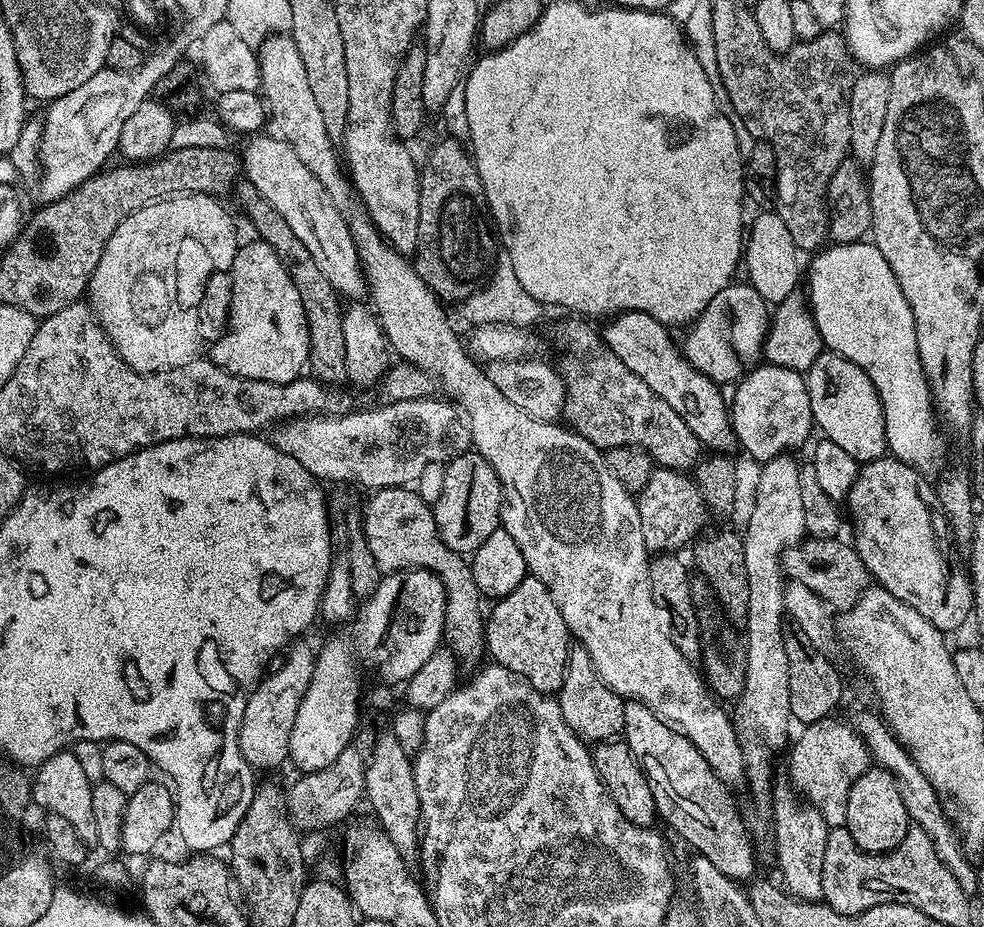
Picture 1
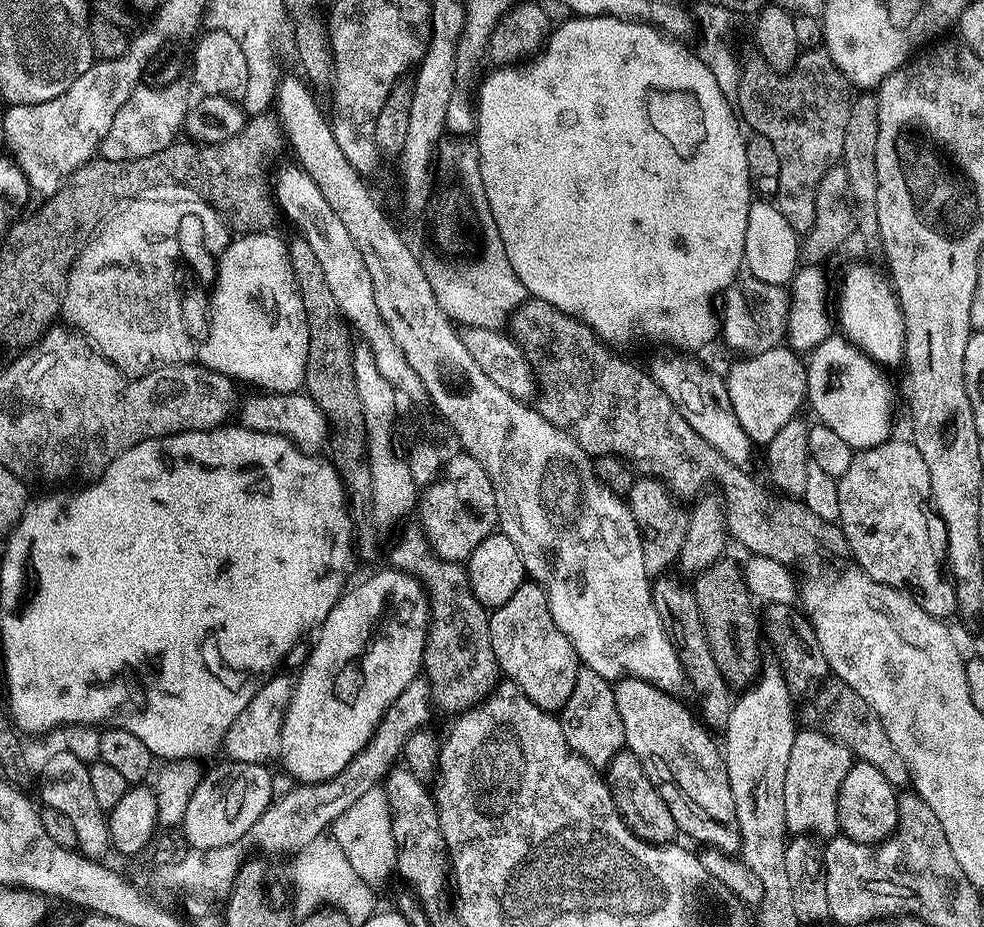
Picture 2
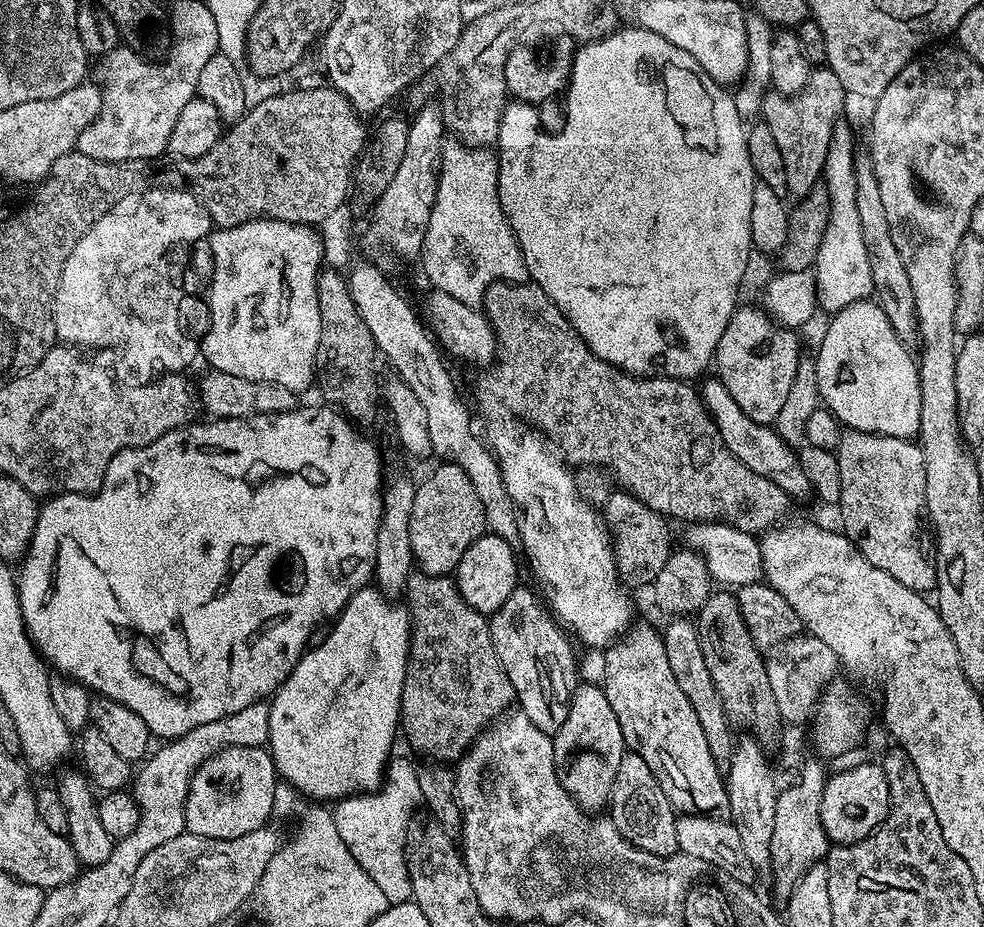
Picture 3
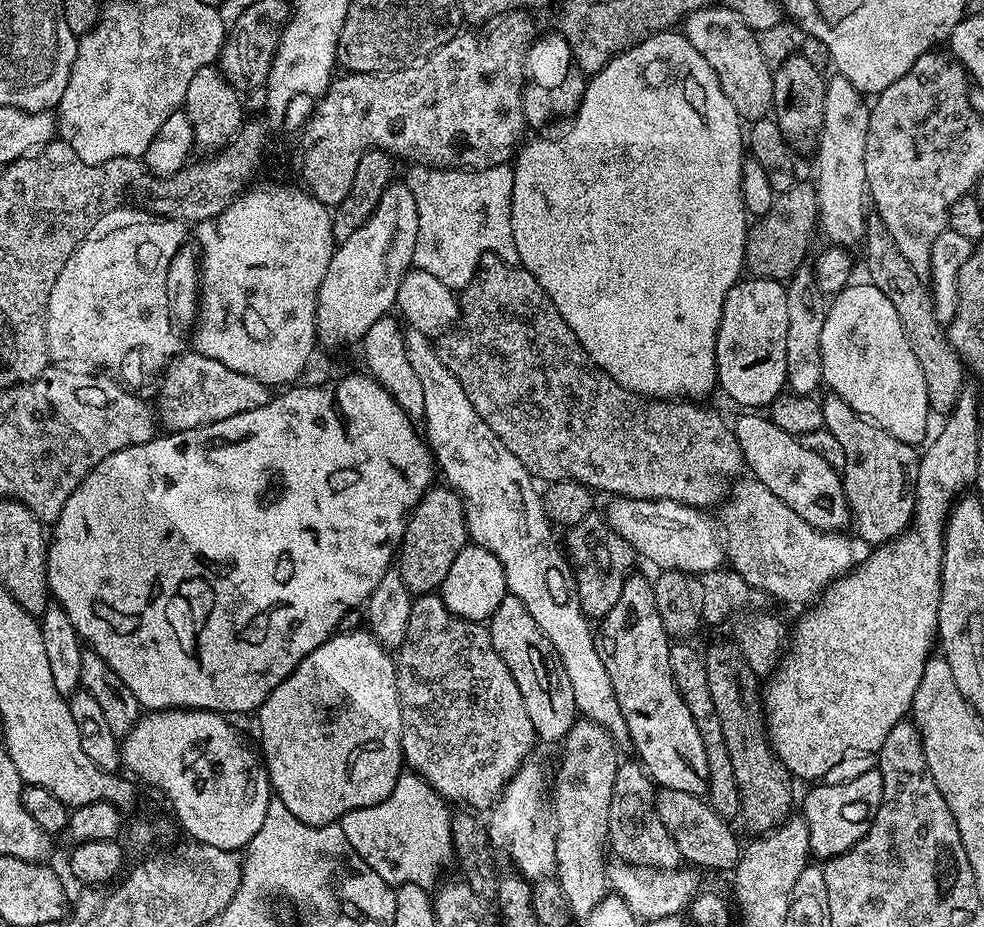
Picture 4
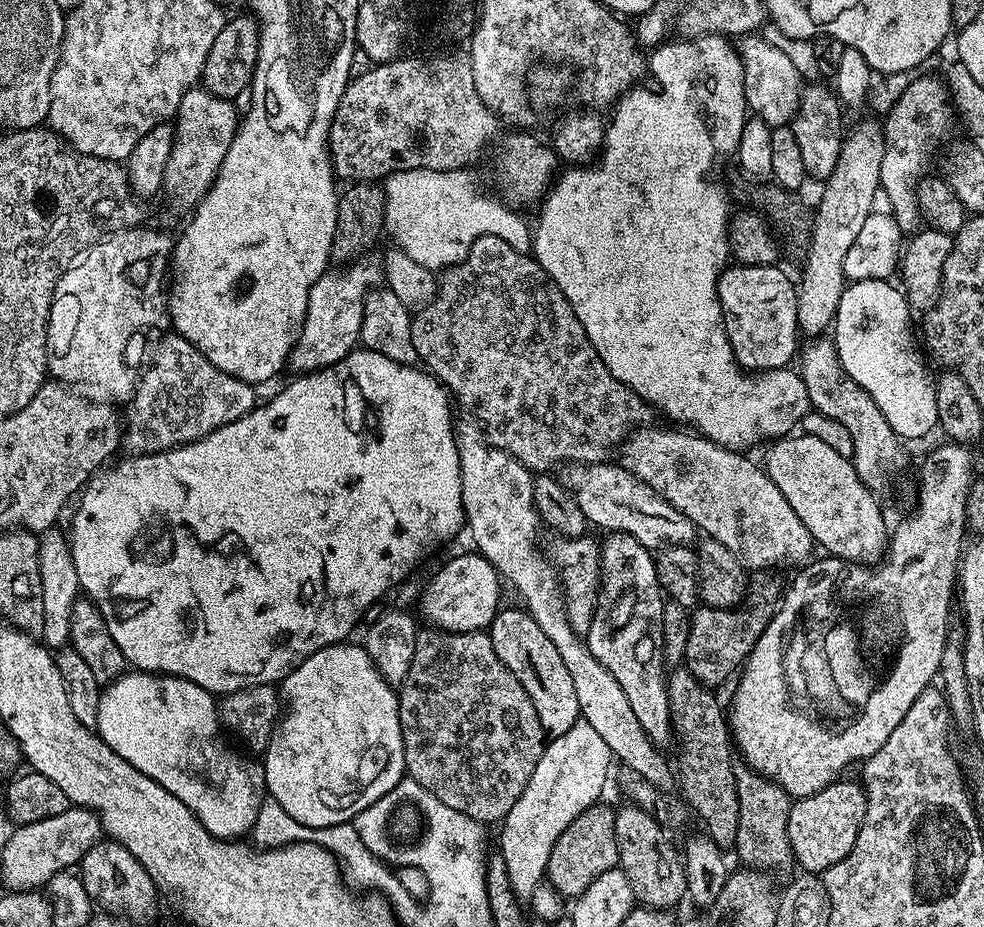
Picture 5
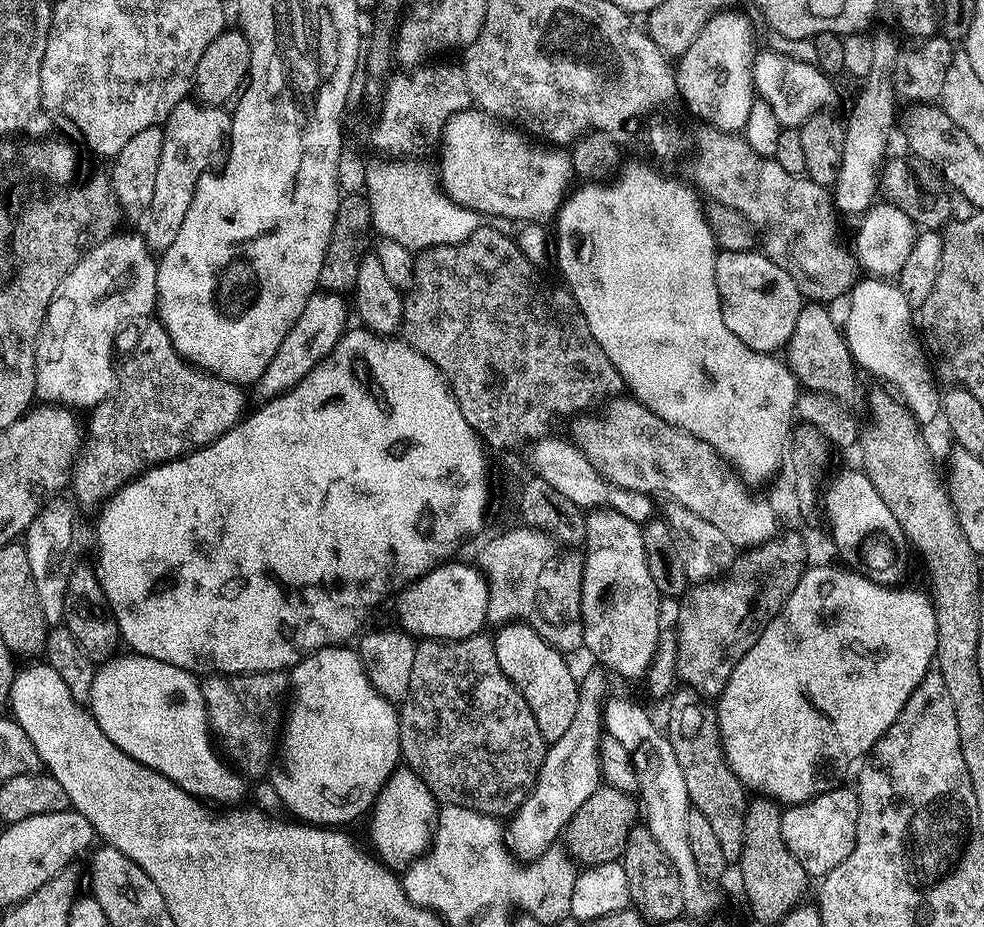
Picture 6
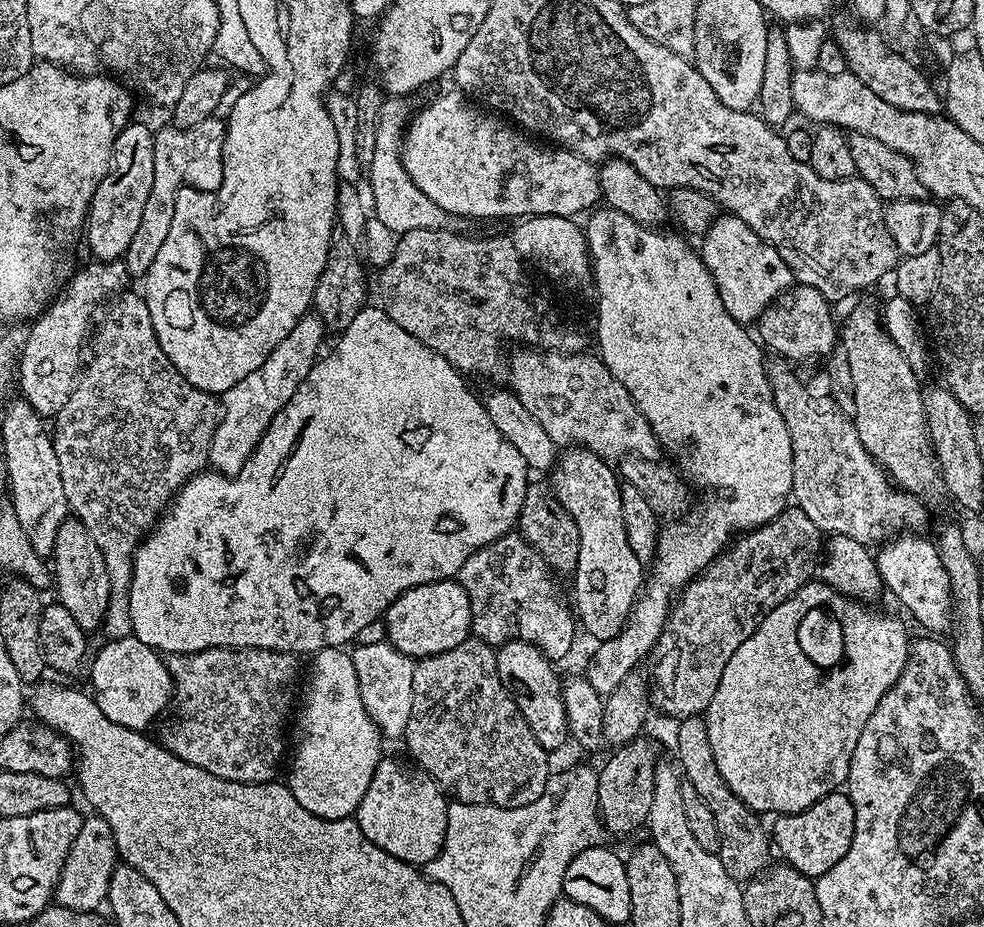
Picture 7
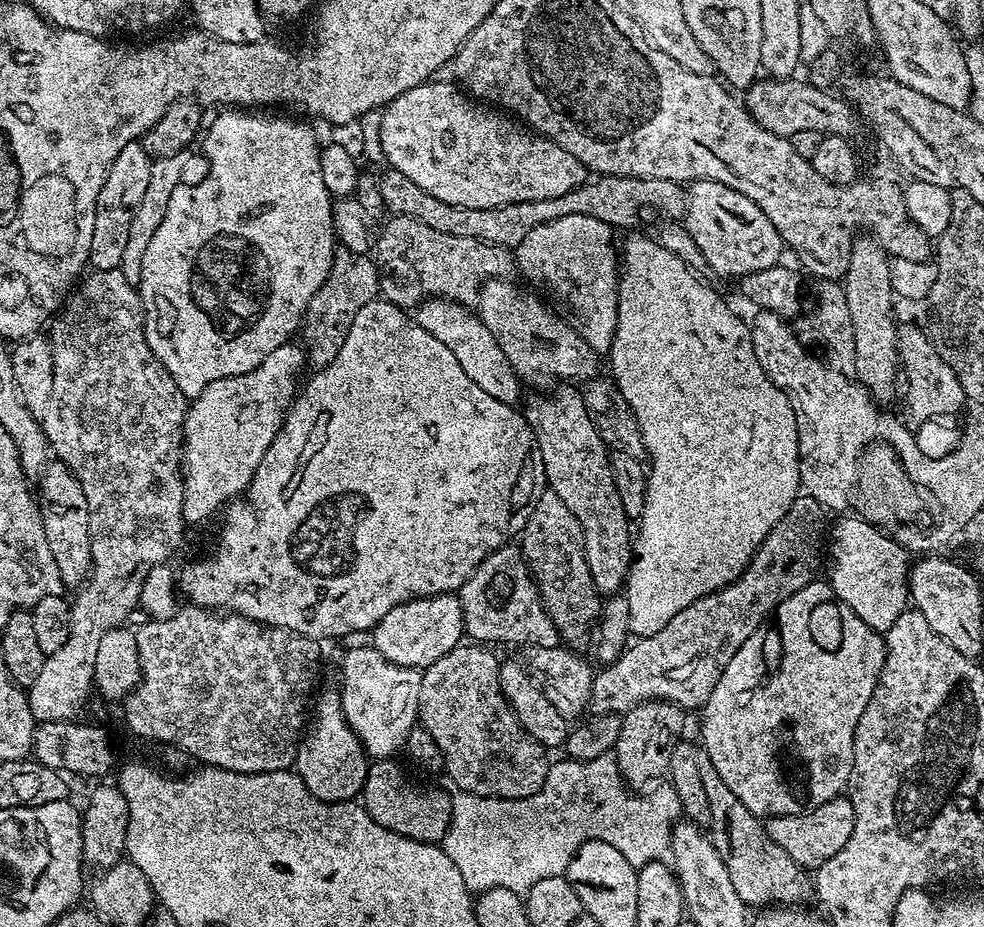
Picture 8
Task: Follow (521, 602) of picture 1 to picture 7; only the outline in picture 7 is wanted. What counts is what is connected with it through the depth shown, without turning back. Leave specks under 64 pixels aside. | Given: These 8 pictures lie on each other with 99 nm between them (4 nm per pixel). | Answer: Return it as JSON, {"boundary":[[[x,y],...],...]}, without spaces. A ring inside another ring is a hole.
{"boundary":[[[521,640],[499,645],[496,648],[496,661],[498,678],[502,678],[502,686],[506,686],[518,710],[522,710],[522,718],[526,718],[526,726],[530,726],[534,738],[538,738],[538,742],[550,754],[555,753],[555,748],[569,743],[562,676],[556,673],[557,665],[547,660],[538,646],[530,646],[530,642]]]}

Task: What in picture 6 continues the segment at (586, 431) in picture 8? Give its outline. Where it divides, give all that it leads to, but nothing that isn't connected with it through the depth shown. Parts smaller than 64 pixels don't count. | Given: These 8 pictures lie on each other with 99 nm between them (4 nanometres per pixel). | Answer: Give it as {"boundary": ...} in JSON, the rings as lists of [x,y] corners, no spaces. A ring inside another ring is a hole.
{"boundary":[[[596,506],[585,515],[586,538],[582,545],[584,573],[582,574],[582,622],[584,623],[584,648],[592,651],[609,673],[617,672],[628,680],[645,675],[658,646],[662,631],[660,625],[660,603],[662,597],[654,578],[650,578],[650,566],[646,566],[644,533],[641,525],[626,518],[611,506]]]}

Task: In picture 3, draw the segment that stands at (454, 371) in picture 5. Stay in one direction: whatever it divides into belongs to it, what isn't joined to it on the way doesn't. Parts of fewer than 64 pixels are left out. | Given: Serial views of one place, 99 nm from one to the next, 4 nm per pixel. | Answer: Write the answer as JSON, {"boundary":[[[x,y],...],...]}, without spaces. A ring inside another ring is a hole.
{"boundary":[[[531,282],[522,284],[494,283],[486,290],[482,301],[482,311],[487,316],[496,335],[498,359],[491,366],[485,367],[481,371],[484,373],[476,380],[477,390],[482,395],[489,396],[494,403],[501,404],[508,411],[508,414],[515,417],[517,421],[535,428],[537,432],[547,437],[553,445],[560,444],[560,448],[558,447],[559,455],[569,465],[582,468],[599,466],[607,470],[614,474],[615,483],[623,491],[631,492],[639,500],[646,502],[646,506],[650,506],[655,512],[661,512],[663,516],[671,518],[673,521],[676,519],[702,524],[729,524],[743,532],[763,534],[773,526],[779,525],[787,517],[784,515],[788,512],[789,496],[782,490],[778,490],[778,486],[774,486],[774,482],[770,482],[770,478],[762,478],[762,474],[754,474],[754,470],[750,470],[750,466],[746,466],[746,462],[742,462],[738,458],[734,458],[734,454],[730,454],[726,442],[722,442],[722,434],[718,434],[718,426],[712,421],[708,408],[704,405],[704,401],[700,399],[699,391],[695,387],[691,388],[693,386],[691,383],[671,376],[649,376],[647,378],[631,376],[629,372],[623,372],[620,368],[610,366],[610,362],[602,362],[602,358],[593,354],[590,346],[586,346],[586,342],[574,330],[574,326],[570,326],[570,322],[558,310],[556,303],[537,284]]]}

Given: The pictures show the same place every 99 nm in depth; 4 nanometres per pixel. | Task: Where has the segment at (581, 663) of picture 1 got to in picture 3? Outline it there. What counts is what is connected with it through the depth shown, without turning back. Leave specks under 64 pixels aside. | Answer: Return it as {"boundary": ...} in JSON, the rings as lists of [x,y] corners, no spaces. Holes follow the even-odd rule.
{"boundary":[[[577,683],[572,689],[572,703],[568,706],[566,722],[562,730],[552,736],[556,773],[562,786],[576,799],[576,805],[589,814],[596,814],[607,805],[614,774],[626,751],[622,726],[618,726],[618,714],[610,710],[603,687],[599,683]]]}

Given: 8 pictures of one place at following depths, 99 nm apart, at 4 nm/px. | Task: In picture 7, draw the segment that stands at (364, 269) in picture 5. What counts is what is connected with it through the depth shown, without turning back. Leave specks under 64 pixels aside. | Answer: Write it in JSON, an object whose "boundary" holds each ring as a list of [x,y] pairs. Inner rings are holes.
{"boundary":[[[309,314],[304,316],[270,350],[270,358],[258,366],[258,370],[253,370],[251,374],[246,374],[238,386],[230,386],[230,390],[222,393],[222,411],[220,421],[214,430],[212,445],[208,451],[208,459],[211,467],[225,478],[231,478],[246,466],[250,454],[258,446],[262,434],[274,422],[274,418],[294,398],[294,390],[298,390],[300,383],[310,374],[310,370],[316,365],[318,357],[321,355],[320,343],[326,337],[326,329],[319,316]]]}

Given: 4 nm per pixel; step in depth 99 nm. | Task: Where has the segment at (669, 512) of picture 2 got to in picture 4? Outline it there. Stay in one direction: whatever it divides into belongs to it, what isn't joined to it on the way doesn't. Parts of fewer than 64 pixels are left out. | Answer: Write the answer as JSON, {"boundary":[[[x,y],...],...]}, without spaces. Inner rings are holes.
{"boundary":[[[599,514],[587,516],[582,522],[571,525],[565,532],[568,533],[564,540],[562,536],[562,544],[574,569],[576,597],[580,599],[584,615],[589,621],[599,622],[606,614],[610,614],[610,610],[614,610],[614,602],[618,602],[618,597],[622,595],[622,586],[630,575],[628,559],[633,559],[634,556],[632,547]]]}

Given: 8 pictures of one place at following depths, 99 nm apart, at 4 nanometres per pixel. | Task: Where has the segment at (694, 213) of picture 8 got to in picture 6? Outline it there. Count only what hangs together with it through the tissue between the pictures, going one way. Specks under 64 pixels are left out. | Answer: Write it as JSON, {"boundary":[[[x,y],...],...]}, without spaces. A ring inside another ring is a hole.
{"boundary":[[[760,250],[721,251],[716,258],[716,285],[726,326],[730,326],[731,332],[738,334],[746,346],[759,352],[775,353],[787,345],[798,322],[802,293],[799,284],[786,269]]]}

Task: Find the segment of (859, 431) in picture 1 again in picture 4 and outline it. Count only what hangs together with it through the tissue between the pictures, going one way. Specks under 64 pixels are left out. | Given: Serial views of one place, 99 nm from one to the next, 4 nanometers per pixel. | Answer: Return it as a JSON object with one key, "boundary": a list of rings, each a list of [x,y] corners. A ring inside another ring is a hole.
{"boundary":[[[870,282],[863,283],[848,284],[833,295],[827,305],[822,326],[823,383],[826,388],[828,384],[827,391],[831,395],[842,398],[859,416],[871,420],[894,438],[913,446],[923,445],[929,435],[930,409],[926,394],[926,378],[922,378],[922,366],[910,346],[908,332],[902,326],[902,318],[898,318],[890,298],[886,298],[886,294],[882,294],[882,290],[878,290]]]}

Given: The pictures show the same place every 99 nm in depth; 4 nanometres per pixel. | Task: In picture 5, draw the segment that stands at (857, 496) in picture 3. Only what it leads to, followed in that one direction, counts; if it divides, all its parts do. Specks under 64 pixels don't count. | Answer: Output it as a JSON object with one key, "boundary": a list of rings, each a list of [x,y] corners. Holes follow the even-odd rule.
{"boundary":[[[812,338],[807,343],[798,356],[798,371],[802,382],[806,382],[809,405],[815,411],[817,408],[826,419],[844,427],[844,432],[852,443],[852,465],[866,487],[877,494],[890,491],[896,475],[904,468],[905,445],[894,434],[894,430],[890,430],[890,422],[886,422],[874,398],[870,398],[870,394],[866,394],[866,390],[858,387],[846,374],[835,343],[828,338]]]}

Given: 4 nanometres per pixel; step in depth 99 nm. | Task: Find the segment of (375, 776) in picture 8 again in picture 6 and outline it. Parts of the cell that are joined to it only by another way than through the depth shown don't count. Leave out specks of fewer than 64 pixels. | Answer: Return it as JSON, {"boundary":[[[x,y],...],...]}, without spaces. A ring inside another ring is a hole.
{"boundary":[[[398,766],[376,796],[370,818],[370,840],[379,861],[391,871],[402,872],[431,847],[439,816],[439,803],[415,771]]]}

